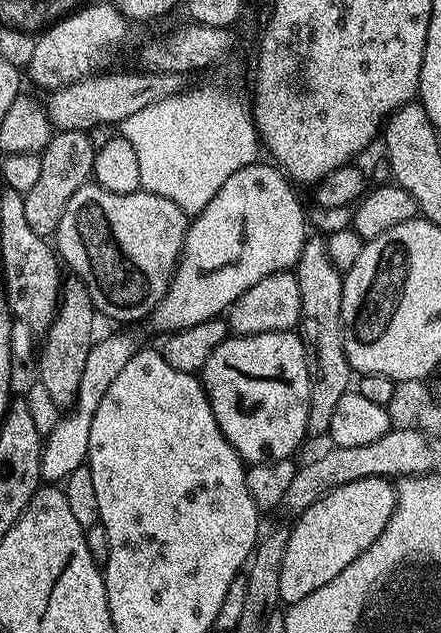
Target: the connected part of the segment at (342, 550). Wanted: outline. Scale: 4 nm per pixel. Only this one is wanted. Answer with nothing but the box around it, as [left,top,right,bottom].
[280,477,396,605]

